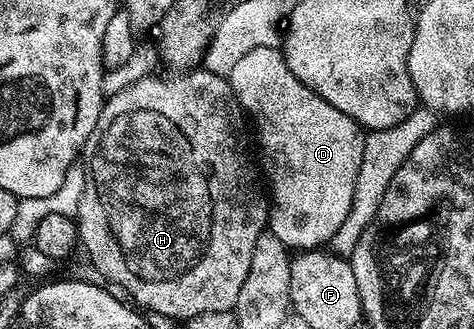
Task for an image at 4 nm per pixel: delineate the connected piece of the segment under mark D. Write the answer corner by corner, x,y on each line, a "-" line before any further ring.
258,46
258,50
250,50
246,54
242,54
242,58
238,58
238,62
234,62
234,70
228,73
226,79
229,86
234,90
240,107
250,117
251,123
254,125
255,135
256,132
260,135
260,148
264,151
264,164
262,160
262,168
267,175
268,172
272,175
268,228
290,250
316,250
321,246
327,245
331,241
332,235
342,226
342,222
346,222
346,214
350,214
350,206
354,202
354,186
358,182
358,170
362,166
365,133
360,125
353,122
346,114
342,114
342,110
334,110
334,106
330,106
330,102
326,102
318,94
314,94
314,90
307,88
297,78
284,60
284,53
279,47
267,48
266,46

